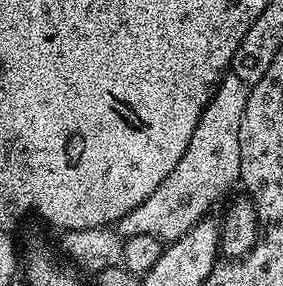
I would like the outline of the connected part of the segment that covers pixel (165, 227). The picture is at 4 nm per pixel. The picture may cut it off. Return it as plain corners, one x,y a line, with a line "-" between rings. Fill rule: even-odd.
232,71
226,72
217,85
217,90
213,92
213,97
205,104
205,110
202,111
199,123
187,143
187,151
183,151
179,163
175,163
167,179
163,179
163,183
159,183
159,187
155,187
155,191
151,191
151,195
143,199
143,203
139,203
139,207
135,207
116,222
115,232
118,237
124,239
135,235
151,235
162,243
175,242
197,226
197,222
208,214
205,212
212,207
213,201
219,200
233,184
238,184
241,175
239,123
247,107
249,91
250,86
245,85
243,79
239,79

